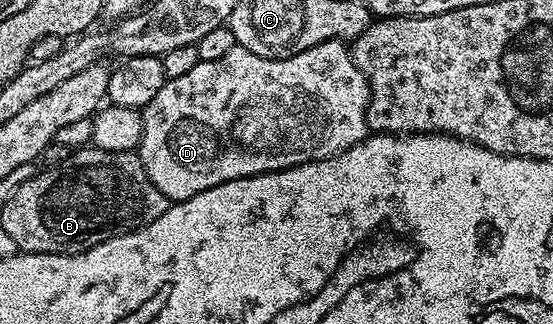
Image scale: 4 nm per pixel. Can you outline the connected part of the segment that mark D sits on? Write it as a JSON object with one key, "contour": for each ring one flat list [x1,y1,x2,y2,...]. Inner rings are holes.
{"contour":[[327,39,302,53,289,59,267,59,258,57,258,53,250,53,244,47,237,46,226,53,226,57,218,57,214,61,202,59,190,73,182,77,165,79,162,89,140,111,142,117,142,137,138,154,150,181,162,189,164,196,172,203,181,203,206,189,214,189,214,185,222,185,226,181,245,179,251,175,261,175,267,171,284,171,288,167,297,167,303,163,313,163,319,159,329,159,338,155,355,143,360,143,369,134,368,129,368,79,354,65,352,53,347,42,339,39]]}

